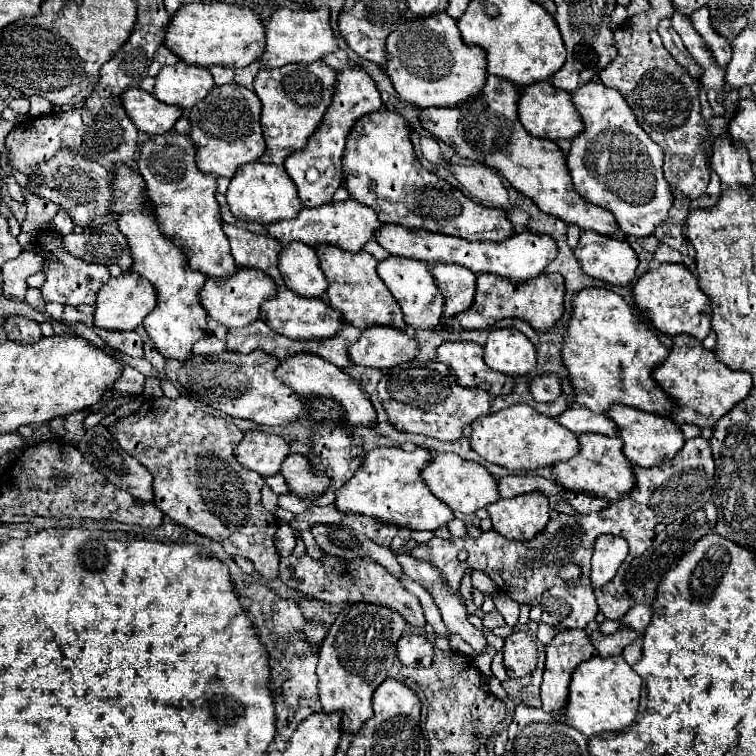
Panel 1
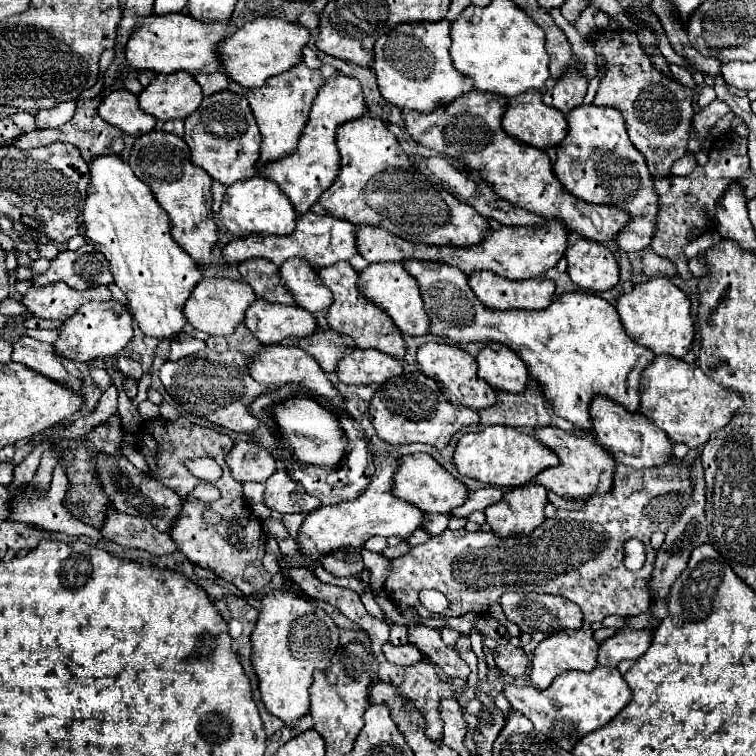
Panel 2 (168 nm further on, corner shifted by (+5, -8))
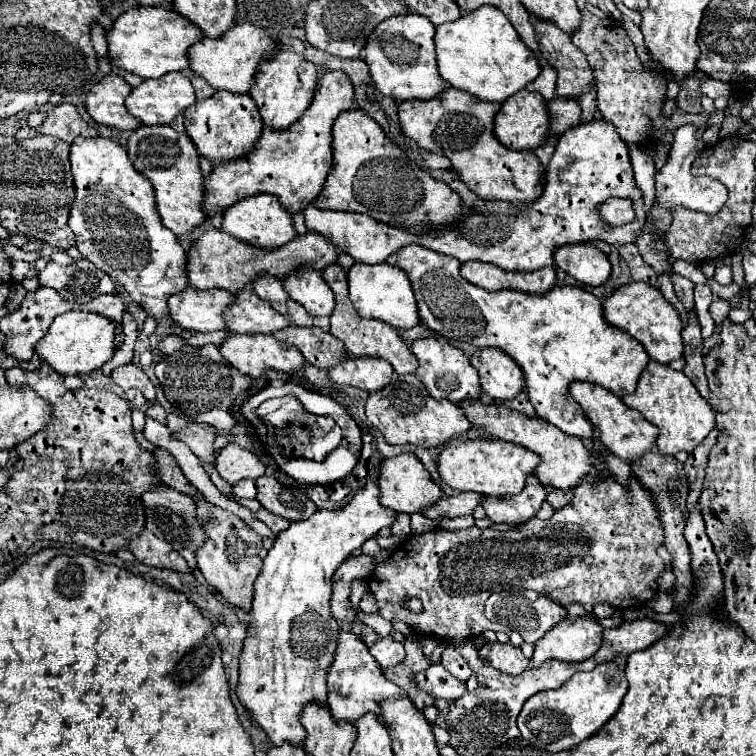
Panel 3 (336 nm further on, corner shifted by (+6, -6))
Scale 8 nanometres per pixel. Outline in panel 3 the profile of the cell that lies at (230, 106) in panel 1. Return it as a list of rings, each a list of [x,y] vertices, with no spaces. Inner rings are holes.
[[[219,90],[211,98],[189,106],[183,112],[183,116],[185,116],[187,134],[191,136],[199,154],[209,158],[213,164],[245,156],[253,148],[253,144],[257,142],[263,130],[259,108],[249,94],[233,94]]]

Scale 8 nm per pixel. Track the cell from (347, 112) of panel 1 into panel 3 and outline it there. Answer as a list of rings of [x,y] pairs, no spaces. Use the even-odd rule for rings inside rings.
[[[341,70],[325,72],[317,82],[315,98],[313,98],[311,106],[303,112],[303,116],[293,126],[289,126],[287,130],[275,130],[275,128],[265,126],[261,136],[259,136],[259,142],[253,146],[251,152],[247,152],[243,158],[229,160],[229,162],[219,162],[219,164],[213,166],[211,174],[205,176],[205,180],[203,180],[203,184],[205,184],[203,214],[207,218],[213,218],[215,214],[223,214],[237,200],[253,196],[253,194],[261,194],[261,192],[277,196],[281,206],[289,214],[305,210],[319,196],[319,192],[325,184],[325,178],[331,170],[331,126],[341,112],[347,112],[353,106],[355,106],[355,98],[353,98],[353,86],[351,86],[349,78],[345,78],[345,74]]]

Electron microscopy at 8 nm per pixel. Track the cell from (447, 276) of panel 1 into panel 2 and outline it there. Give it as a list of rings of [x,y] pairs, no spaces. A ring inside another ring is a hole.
[[[418,260],[404,264],[404,268],[418,280],[426,312],[432,320],[432,334],[450,338],[454,342],[502,342],[510,346],[526,362],[530,378],[540,382],[542,392],[552,402],[554,412],[572,422],[574,426],[590,428],[588,408],[594,396],[606,396],[624,406],[628,412],[636,412],[640,408],[640,374],[648,368],[650,362],[654,362],[656,356],[654,352],[650,352],[650,348],[642,348],[640,344],[630,340],[630,336],[626,336],[616,306],[612,306],[604,298],[588,292],[568,292],[566,296],[560,296],[556,302],[552,302],[546,310],[498,312],[488,310],[480,304],[480,300],[468,286],[468,276],[464,272],[458,272],[458,268],[450,268],[446,264],[418,264]]]

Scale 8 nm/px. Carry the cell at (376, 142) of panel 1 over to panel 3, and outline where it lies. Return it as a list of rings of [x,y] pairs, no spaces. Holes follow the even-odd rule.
[[[349,110],[337,116],[333,130],[333,166],[327,174],[321,194],[315,198],[315,206],[319,210],[343,210],[343,212],[361,212],[369,214],[385,224],[401,226],[407,230],[425,230],[427,226],[445,226],[455,222],[461,212],[459,196],[441,180],[431,178],[425,170],[421,170],[415,162],[411,162],[401,148],[397,148],[381,130],[381,126],[361,110]]]

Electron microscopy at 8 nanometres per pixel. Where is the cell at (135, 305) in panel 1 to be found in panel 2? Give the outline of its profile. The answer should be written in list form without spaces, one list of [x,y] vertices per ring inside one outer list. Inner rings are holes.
[[[114,298],[106,302],[88,302],[64,322],[64,326],[60,328],[58,342],[54,344],[54,350],[76,362],[104,360],[108,356],[116,356],[132,340],[132,332],[134,332],[132,314],[126,304]]]

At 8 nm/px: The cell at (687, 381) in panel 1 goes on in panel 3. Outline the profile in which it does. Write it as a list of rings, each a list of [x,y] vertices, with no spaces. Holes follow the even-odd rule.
[[[653,360],[643,370],[635,392],[627,394],[623,398],[623,402],[629,408],[641,412],[645,416],[645,420],[649,420],[653,426],[659,428],[657,450],[661,454],[671,454],[671,456],[677,452],[691,454],[697,448],[697,444],[715,428],[715,414],[713,414],[709,402],[705,398],[701,398],[701,394],[689,382],[689,378],[683,372],[673,370],[673,368],[653,362]]]

